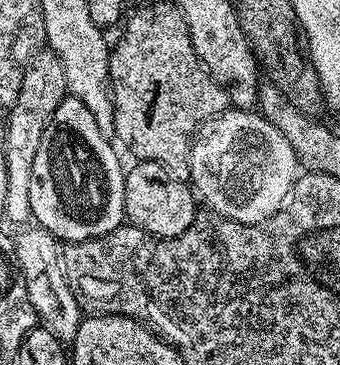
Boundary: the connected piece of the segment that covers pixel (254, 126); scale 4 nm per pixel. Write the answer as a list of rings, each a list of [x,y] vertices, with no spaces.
[[[235,107],[211,117],[196,130],[188,166],[191,188],[211,212],[251,225],[270,219],[284,208],[298,176],[290,139],[259,112]]]

